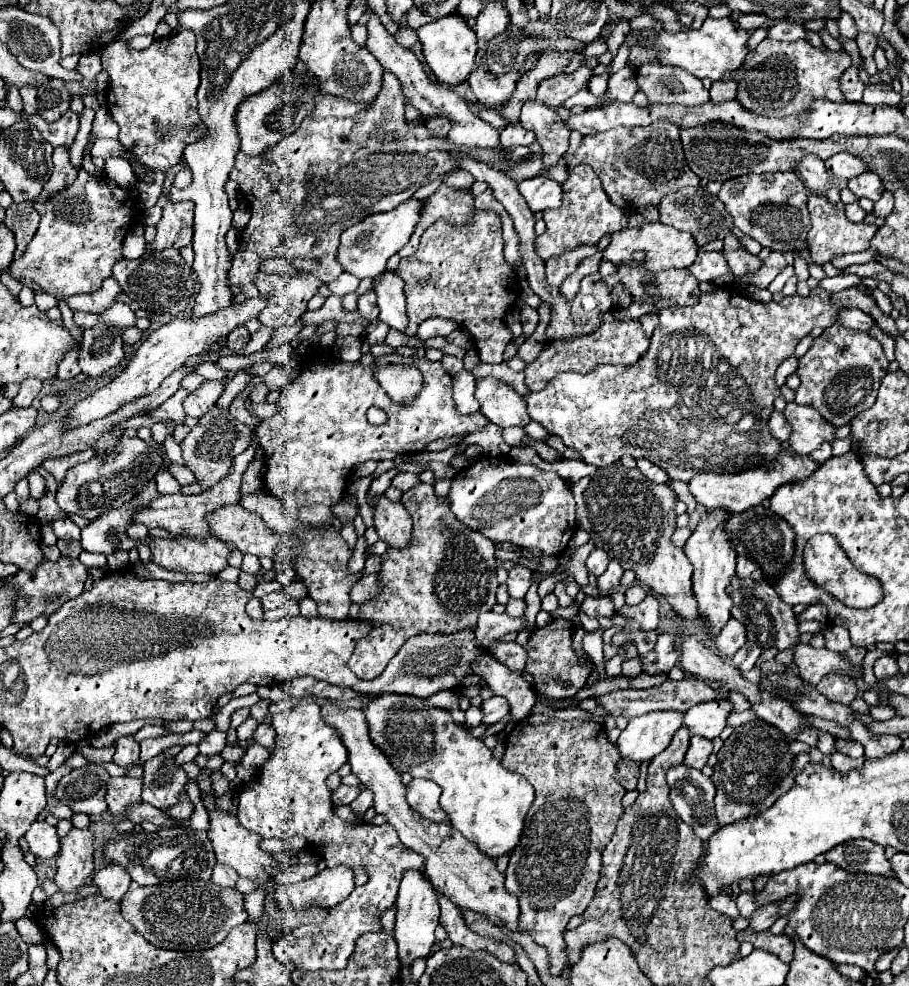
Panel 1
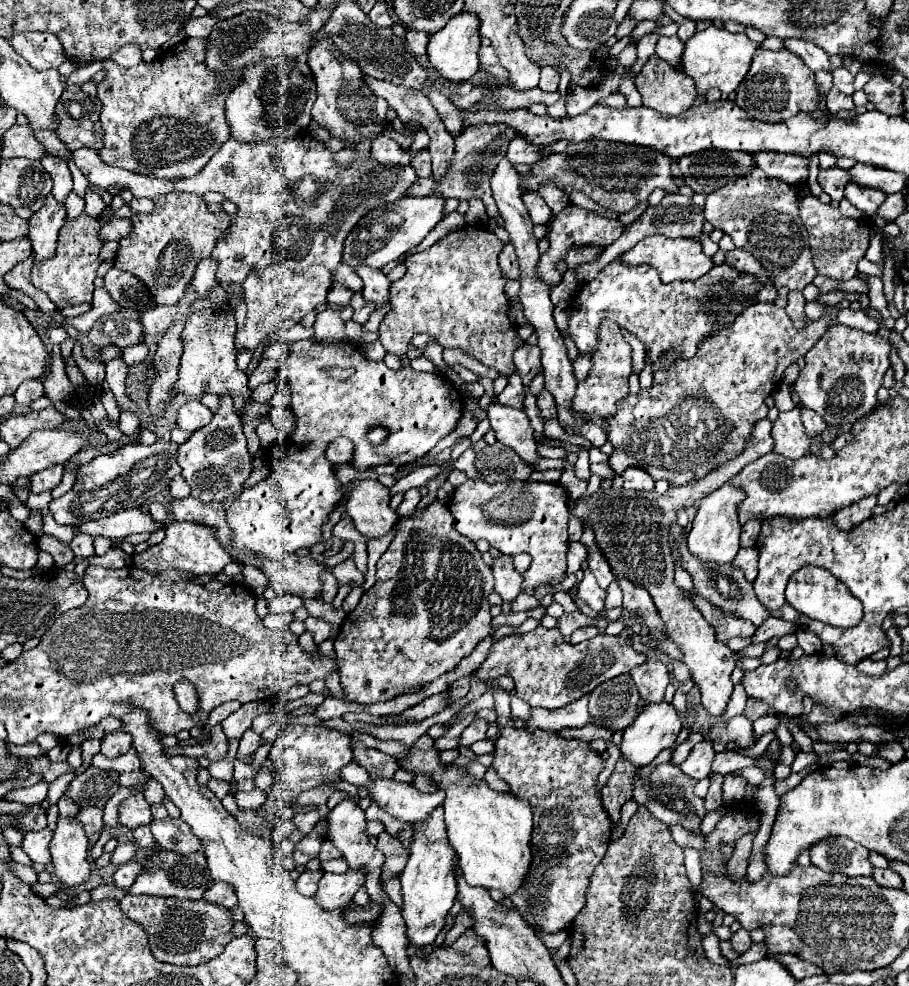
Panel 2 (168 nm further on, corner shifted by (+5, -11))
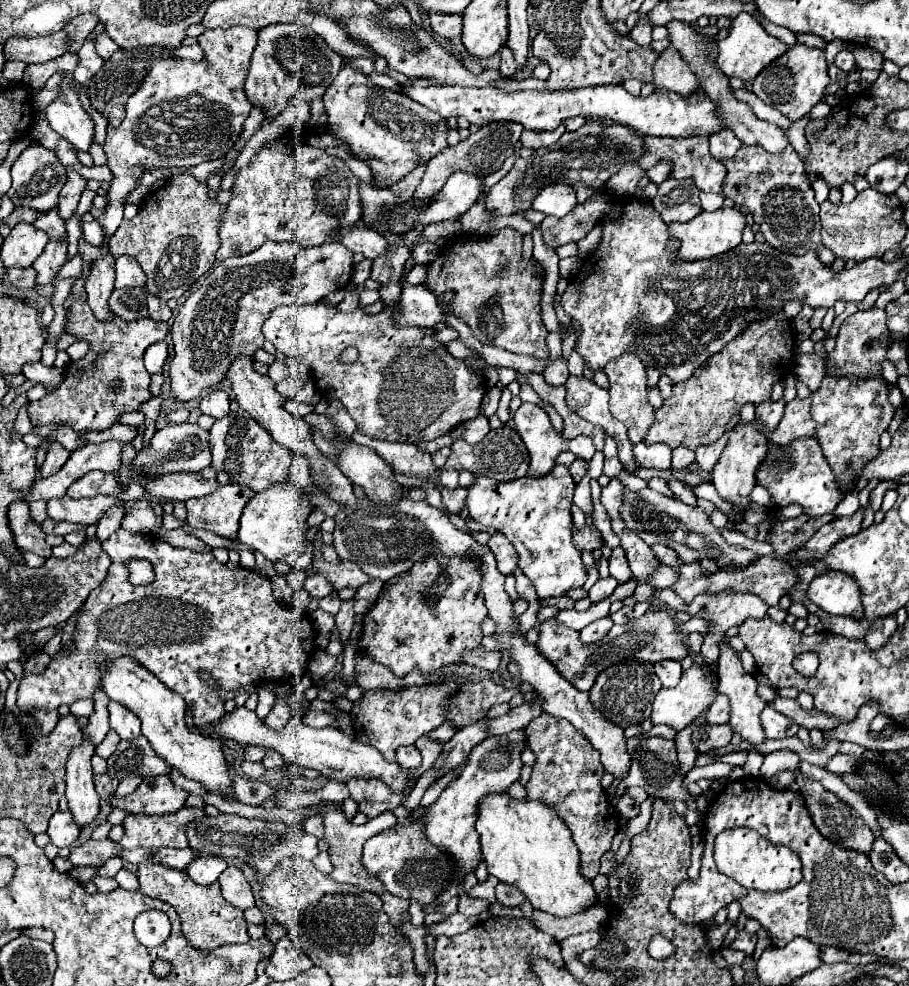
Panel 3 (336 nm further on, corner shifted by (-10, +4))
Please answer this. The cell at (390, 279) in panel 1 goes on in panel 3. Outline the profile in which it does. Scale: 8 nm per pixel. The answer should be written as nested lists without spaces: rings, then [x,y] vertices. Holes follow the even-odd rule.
[[[365,225],[345,229],[341,233],[341,243],[353,253],[361,253],[363,257],[369,257],[373,261],[389,253],[389,241],[385,237],[379,237],[379,233],[375,233],[373,229],[365,229]]]

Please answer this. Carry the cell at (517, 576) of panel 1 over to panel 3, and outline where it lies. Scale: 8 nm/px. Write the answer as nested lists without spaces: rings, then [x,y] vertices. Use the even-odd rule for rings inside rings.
[[[497,533],[489,539],[489,549],[497,559],[497,567],[503,575],[513,575],[513,571],[519,565],[519,555],[515,551],[515,547],[511,545],[511,541],[507,541],[507,537],[503,537],[503,533]]]

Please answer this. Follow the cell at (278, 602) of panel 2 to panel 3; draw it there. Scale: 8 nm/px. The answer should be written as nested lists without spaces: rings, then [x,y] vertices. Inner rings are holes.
[[[313,575],[313,577],[307,577],[305,581],[305,591],[315,597],[315,599],[323,599],[325,595],[333,593],[335,589],[331,587],[329,581],[325,581],[325,577],[319,577],[319,575]]]

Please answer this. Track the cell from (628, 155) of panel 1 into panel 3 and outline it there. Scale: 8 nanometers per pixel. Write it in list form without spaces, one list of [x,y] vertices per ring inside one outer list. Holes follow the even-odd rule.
[[[585,123],[581,129],[573,133],[563,133],[563,137],[545,149],[535,151],[531,157],[519,157],[513,169],[489,189],[487,193],[487,211],[491,215],[513,215],[523,213],[531,207],[533,199],[539,195],[539,189],[551,185],[555,181],[563,181],[569,185],[585,183],[593,189],[601,189],[621,165],[635,163],[639,165],[641,157],[645,155],[645,141],[635,131],[623,125],[599,125],[599,123]]]

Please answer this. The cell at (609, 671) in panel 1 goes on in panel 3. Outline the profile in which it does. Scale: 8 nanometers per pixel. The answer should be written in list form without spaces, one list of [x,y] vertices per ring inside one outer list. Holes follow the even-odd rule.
[[[665,659],[655,663],[655,673],[661,679],[663,687],[675,687],[681,679],[681,661],[673,661],[673,659]]]

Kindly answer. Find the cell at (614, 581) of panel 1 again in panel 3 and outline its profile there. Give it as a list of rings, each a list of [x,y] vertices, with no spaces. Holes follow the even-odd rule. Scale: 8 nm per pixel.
[[[601,577],[591,589],[589,589],[589,601],[591,603],[597,603],[597,601],[603,601],[605,597],[609,597],[613,593],[613,589],[617,587],[619,583],[613,579],[613,577]]]

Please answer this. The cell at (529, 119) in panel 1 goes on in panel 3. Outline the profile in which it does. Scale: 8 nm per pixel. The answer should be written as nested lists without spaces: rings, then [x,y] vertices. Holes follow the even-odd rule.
[[[597,193],[595,197],[589,197],[585,203],[577,203],[565,217],[545,217],[541,223],[543,239],[551,249],[557,249],[559,245],[565,245],[569,241],[579,241],[609,211],[611,211],[609,197]]]

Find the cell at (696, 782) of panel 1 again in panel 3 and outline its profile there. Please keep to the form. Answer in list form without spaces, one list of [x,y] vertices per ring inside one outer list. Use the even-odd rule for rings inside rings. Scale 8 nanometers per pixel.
[[[649,737],[645,741],[641,741],[641,745],[635,751],[635,757],[631,761],[631,769],[629,775],[621,781],[619,791],[623,787],[631,787],[631,785],[639,785],[643,787],[649,797],[661,797],[665,801],[695,801],[699,811],[707,811],[709,807],[709,799],[705,795],[691,795],[689,789],[685,787],[685,777],[679,773],[679,759],[677,759],[677,751],[675,751],[675,741],[663,739],[663,737]]]

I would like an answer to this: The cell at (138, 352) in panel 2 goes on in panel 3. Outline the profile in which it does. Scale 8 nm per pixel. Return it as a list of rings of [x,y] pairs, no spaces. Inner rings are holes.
[[[157,341],[153,345],[147,347],[145,351],[145,369],[147,373],[161,373],[163,371],[163,363],[167,359],[167,343],[165,341]]]

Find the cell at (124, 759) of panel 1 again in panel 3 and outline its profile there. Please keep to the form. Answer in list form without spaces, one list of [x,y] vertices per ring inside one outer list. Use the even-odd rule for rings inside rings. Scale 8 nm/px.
[[[115,701],[109,703],[109,723],[111,729],[121,737],[131,741],[131,737],[139,737],[139,719],[129,709],[123,709],[123,705],[115,705]]]

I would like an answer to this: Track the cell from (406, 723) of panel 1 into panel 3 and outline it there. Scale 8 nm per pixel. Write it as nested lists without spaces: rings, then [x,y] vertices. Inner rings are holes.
[[[489,793],[479,803],[475,831],[479,833],[481,851],[483,851],[481,855],[483,861],[487,863],[489,875],[497,877],[503,883],[515,885],[519,891],[527,895],[529,903],[535,909],[547,911],[555,917],[565,917],[565,915],[581,913],[595,903],[597,895],[591,887],[591,881],[587,881],[579,873],[579,851],[575,849],[571,831],[565,829],[557,813],[553,813],[553,809],[547,807],[543,801],[533,801],[533,799],[521,801],[521,799],[513,799],[509,793]]]

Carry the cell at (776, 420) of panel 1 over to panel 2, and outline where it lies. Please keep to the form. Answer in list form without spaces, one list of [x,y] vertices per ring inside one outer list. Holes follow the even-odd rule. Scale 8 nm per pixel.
[[[768,418],[758,420],[752,426],[752,440],[744,446],[742,454],[728,460],[726,464],[714,468],[704,478],[690,482],[680,488],[670,488],[664,496],[658,496],[656,492],[628,492],[624,488],[620,490],[606,490],[596,492],[586,502],[576,502],[572,506],[572,512],[578,514],[582,520],[588,520],[588,524],[596,532],[596,542],[604,556],[608,558],[614,576],[624,576],[630,582],[646,588],[654,600],[654,606],[660,612],[660,618],[666,624],[668,636],[672,636],[674,644],[682,648],[684,652],[684,664],[688,666],[694,684],[700,688],[702,706],[714,716],[722,716],[726,712],[730,694],[734,690],[734,684],[730,680],[730,674],[734,670],[734,652],[716,640],[716,632],[712,632],[712,626],[700,616],[700,610],[684,596],[684,590],[680,590],[674,584],[674,560],[668,550],[668,526],[676,518],[678,508],[692,506],[696,500],[704,498],[706,494],[714,492],[722,484],[726,484],[732,476],[736,476],[750,460],[758,460],[760,456],[772,452],[774,440],[770,436],[772,422]]]

